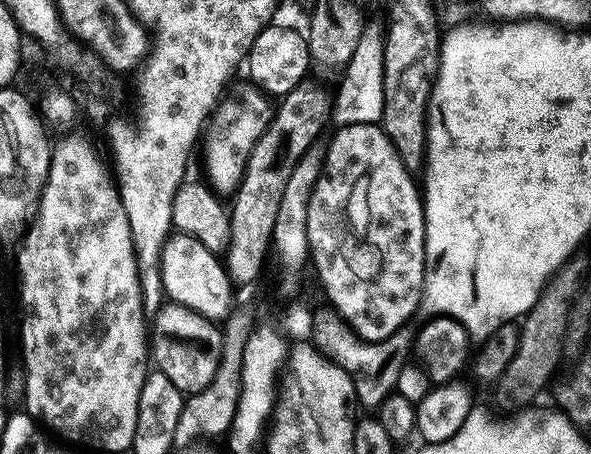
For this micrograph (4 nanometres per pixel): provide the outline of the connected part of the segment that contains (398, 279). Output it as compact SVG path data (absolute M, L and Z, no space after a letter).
M353 123L349 126L346 126L342 129L334 130L335 133L331 135L329 140L329 152L326 155L325 166L324 166L324 178L327 180L329 178L329 183L333 187L338 187L339 190L345 191L345 199L344 202L349 206L351 217L355 217L355 219L367 219L367 217L371 217L371 215L377 215L379 211L389 211L389 215L395 215L395 211L399 211L399 221L397 223L371 223L371 225L367 225L367 227L371 227L371 245L373 245L373 255L367 255L369 253L369 245L355 245L355 247L351 247L355 253L353 255L345 255L347 259L351 259L351 267L355 267L355 271L353 271L353 275L361 275L359 271L357 271L357 267L363 267L363 263L365 263L365 273L363 273L363 277L353 277L353 285L355 283L371 283L371 293L375 295L375 297L363 297L363 295L367 295L367 291L369 289L361 289L361 285L359 285L359 291L353 287L353 289L347 289L347 287L343 287L343 293L339 293L339 289L337 289L337 285L341 287L343 283L345 283L345 277L335 277L335 285L334 292L327 295L328 300L332 303L332 306L336 309L337 313L343 318L346 323L352 327L353 332L359 336L359 338L364 339L369 343L377 343L383 342L385 338L391 337L393 333L399 330L401 327L406 326L410 322L412 315L419 311L419 308L423 303L423 292L425 290L425 282L426 282L426 272L427 272L427 256L425 253L425 204L423 202L422 192L419 190L417 192L417 187L412 183L410 179L411 173L405 168L404 161L399 157L399 153L394 149L392 141L389 139L389 136L385 134L384 130L376 123Z

